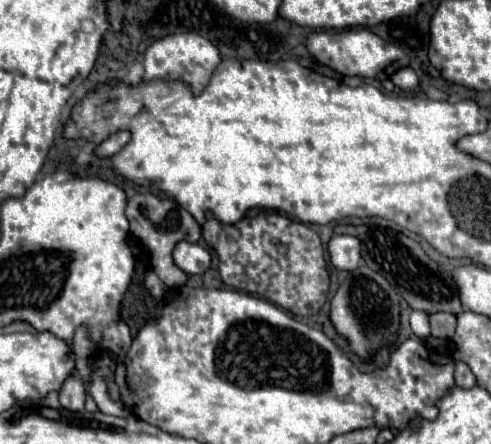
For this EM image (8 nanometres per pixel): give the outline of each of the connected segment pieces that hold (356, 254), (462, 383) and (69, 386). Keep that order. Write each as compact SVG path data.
M333 236L329 240L331 262L339 270L355 270L361 260L361 244L355 236Z
M465 362L455 364L455 384L459 388L465 388L465 390L475 386L475 376L473 376L473 372L469 370L469 366Z
M71 376L61 392L59 392L59 402L63 408L71 410L71 412L81 412L83 410L83 404L85 404L85 388L83 388L83 382L75 376Z

